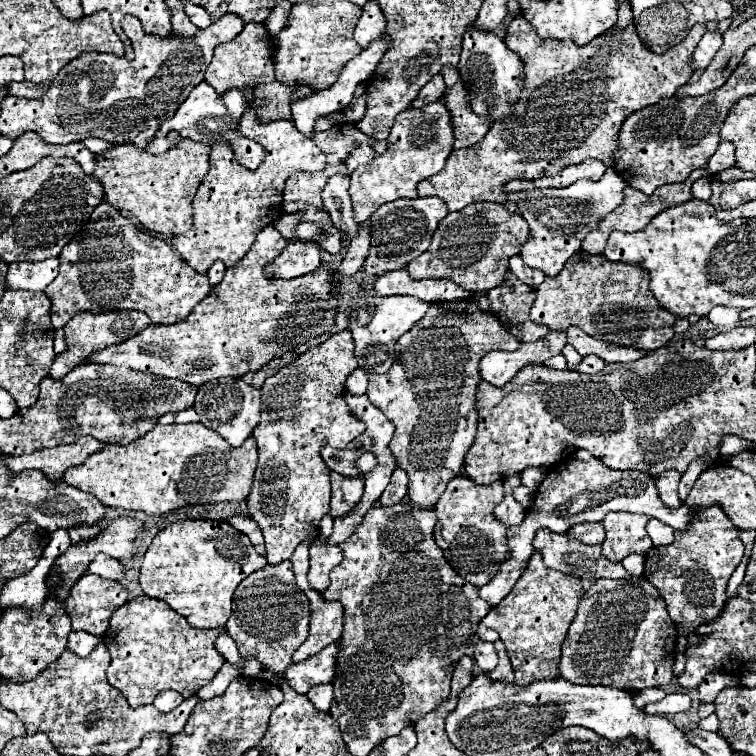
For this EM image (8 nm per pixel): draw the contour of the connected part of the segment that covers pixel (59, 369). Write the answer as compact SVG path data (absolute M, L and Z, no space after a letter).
M82 311L82 313L76 313L76 317L72 317L68 321L68 325L64 327L66 351L56 355L54 365L50 369L50 375L56 377L56 379L64 377L64 373L74 369L76 365L84 363L84 357L88 357L88 353L92 353L96 349L102 349L104 345L120 343L120 341L140 333L148 325L150 325L150 317L146 317L146 313L140 313L140 311L102 311L102 313Z

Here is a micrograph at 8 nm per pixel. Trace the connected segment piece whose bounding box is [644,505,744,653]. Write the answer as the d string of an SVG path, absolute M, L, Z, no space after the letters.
M720 505L696 507L688 529L674 533L674 543L664 547L652 547L644 557L644 577L652 581L666 601L668 613L674 623L684 625L684 633L678 633L676 649L686 651L686 637L698 625L714 619L726 601L726 583L744 555L744 545L738 539L738 527L728 519Z

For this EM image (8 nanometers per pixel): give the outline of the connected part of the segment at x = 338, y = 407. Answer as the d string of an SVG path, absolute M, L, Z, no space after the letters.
M344 329L340 333L330 335L324 343L302 353L294 363L278 369L274 375L270 375L264 381L260 389L262 419L252 433L258 443L260 459L258 459L258 467L254 475L254 485L246 501L248 501L250 517L258 523L258 527L264 533L268 563L280 563L284 559L290 559L294 547L300 541L308 541L318 535L318 523L328 513L330 469L322 461L320 451L324 447L344 449L354 437L358 437L364 431L364 425L356 421L356 417L350 413L344 401L346 379L356 367L358 365L354 357L354 341L350 335L350 329Z

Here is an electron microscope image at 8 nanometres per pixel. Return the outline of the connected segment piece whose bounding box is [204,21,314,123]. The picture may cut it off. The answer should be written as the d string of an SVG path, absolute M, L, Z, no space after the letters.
M246 23L244 29L228 43L220 43L214 49L214 57L206 69L206 83L216 89L220 97L232 87L240 89L246 101L256 109L256 117L260 123L266 121L276 121L276 119L286 119L292 121L292 103L298 99L308 99L314 95L312 87L308 85L288 85L276 79L274 73L274 49L272 49L272 39L264 23Z

